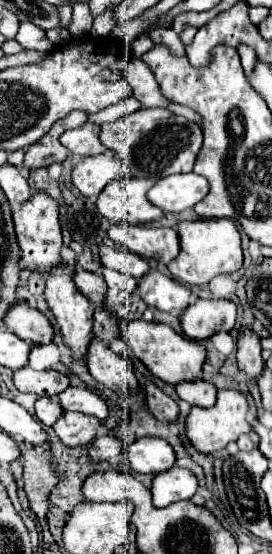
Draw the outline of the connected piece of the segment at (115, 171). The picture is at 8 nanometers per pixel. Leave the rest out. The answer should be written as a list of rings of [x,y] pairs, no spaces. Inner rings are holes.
[[[108,155],[82,157],[72,169],[72,181],[86,197],[96,197],[106,187],[106,183],[120,177],[130,177],[128,165],[122,159]]]

